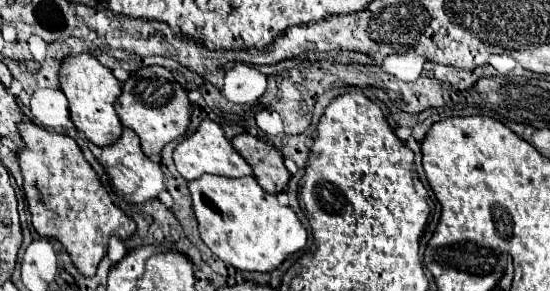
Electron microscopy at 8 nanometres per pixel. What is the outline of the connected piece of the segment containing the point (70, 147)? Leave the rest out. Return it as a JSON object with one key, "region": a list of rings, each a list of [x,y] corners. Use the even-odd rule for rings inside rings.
{"region":[[[29,119],[19,123],[19,135],[25,149],[17,151],[17,157],[35,231],[41,237],[57,239],[83,275],[95,275],[99,261],[107,253],[109,237],[115,235],[127,239],[135,231],[135,221],[113,205],[99,175],[85,161],[81,149],[71,137],[45,131]]]}

